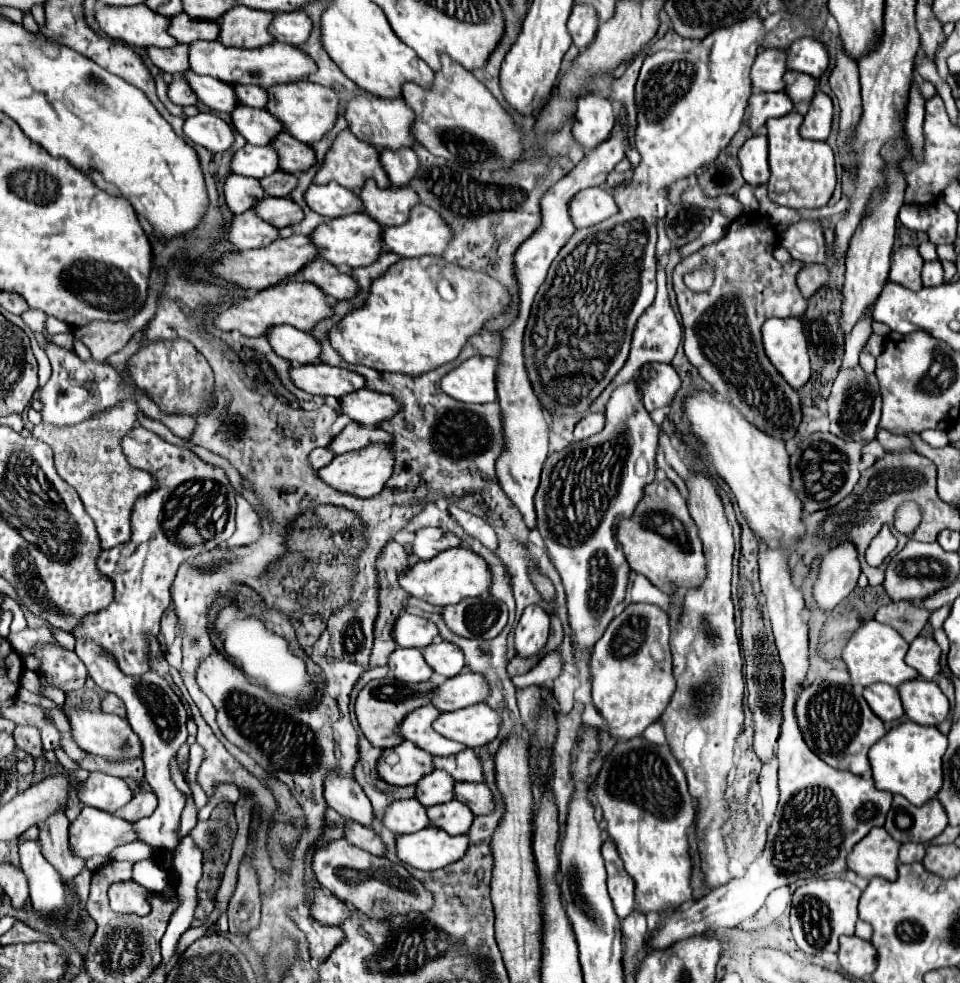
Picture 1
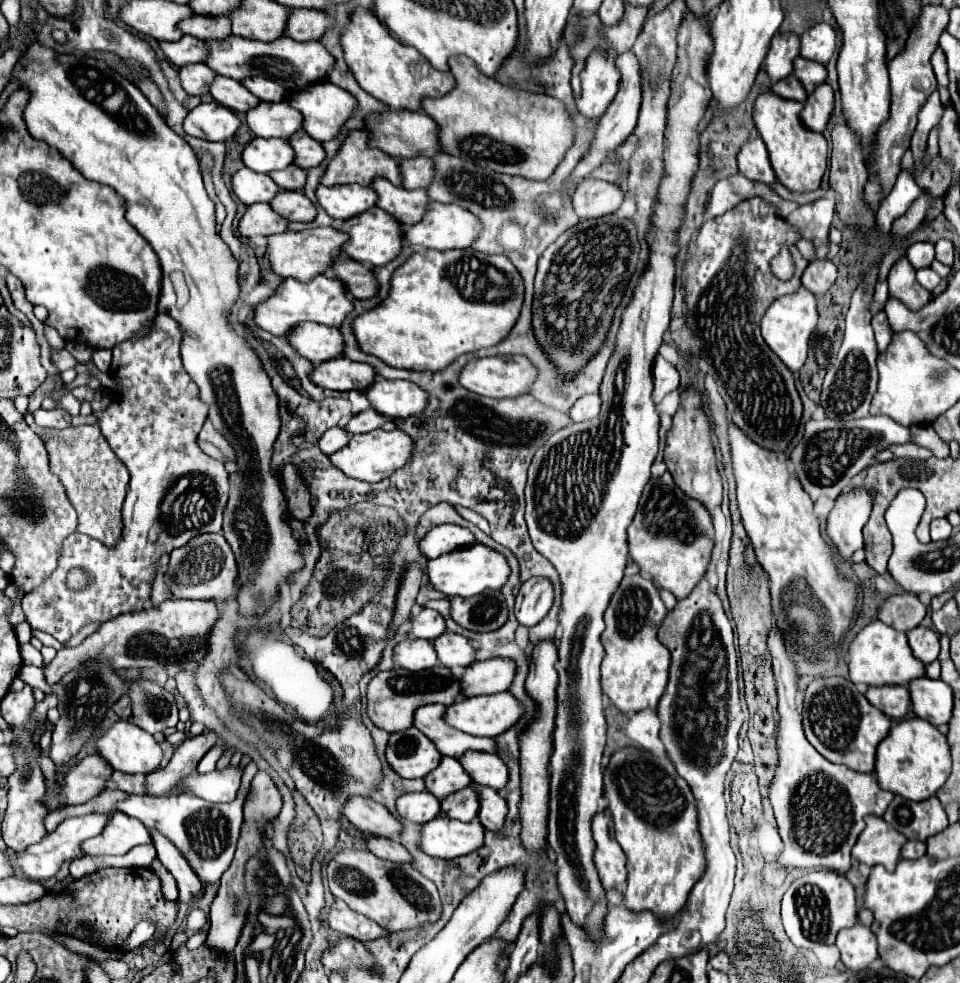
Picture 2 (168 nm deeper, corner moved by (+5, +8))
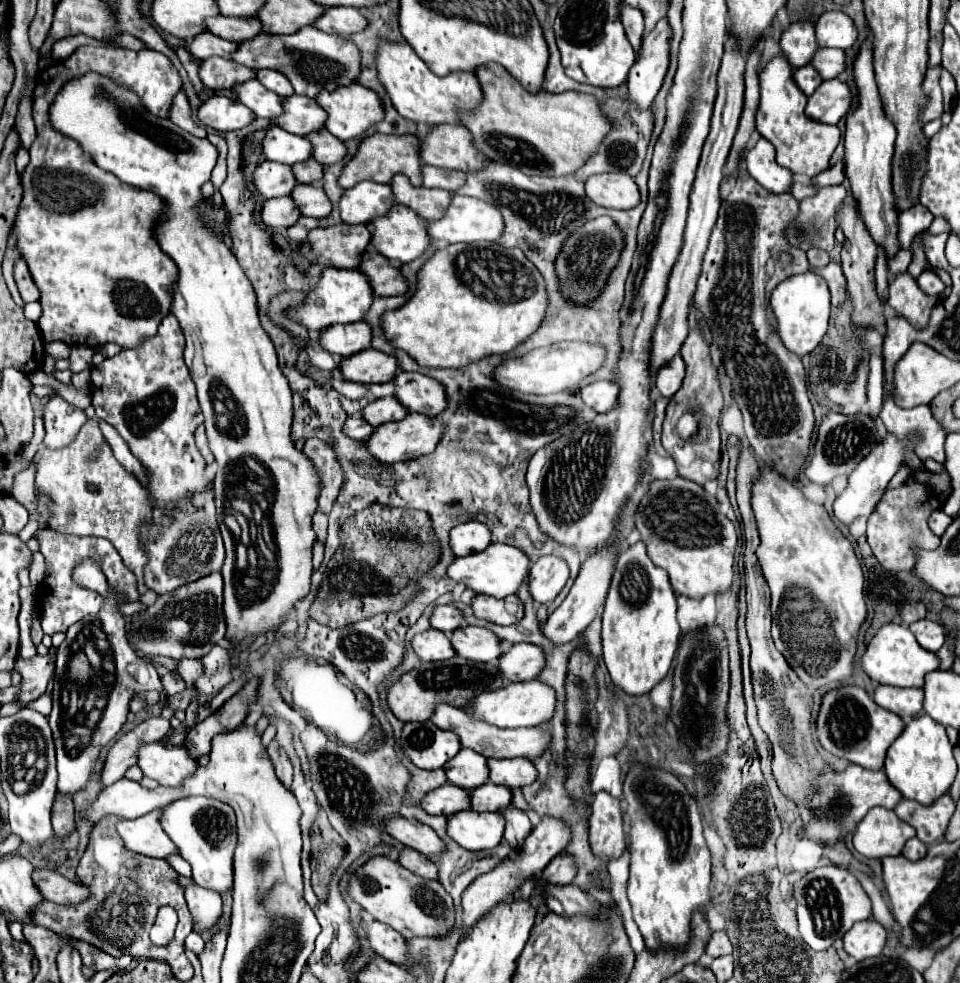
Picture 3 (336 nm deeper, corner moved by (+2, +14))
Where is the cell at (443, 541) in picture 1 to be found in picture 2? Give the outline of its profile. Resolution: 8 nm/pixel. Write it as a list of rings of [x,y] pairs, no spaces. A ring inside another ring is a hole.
[[[437,525],[427,533],[427,537],[421,539],[421,551],[425,557],[435,559],[443,553],[449,553],[473,543],[475,543],[475,537],[469,529],[459,525]]]

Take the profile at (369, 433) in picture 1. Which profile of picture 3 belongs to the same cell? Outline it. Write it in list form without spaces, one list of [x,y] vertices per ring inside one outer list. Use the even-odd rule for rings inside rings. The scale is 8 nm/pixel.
[[[384,397],[384,399],[376,399],[372,403],[368,403],[364,409],[362,409],[362,417],[372,425],[372,427],[378,427],[382,423],[388,423],[388,421],[400,421],[408,415],[408,411],[398,403],[394,401],[394,397]]]

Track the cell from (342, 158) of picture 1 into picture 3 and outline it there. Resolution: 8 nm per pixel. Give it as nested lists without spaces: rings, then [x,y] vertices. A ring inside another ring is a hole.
[[[374,133],[370,137],[366,137],[360,145],[356,155],[344,165],[338,183],[342,189],[350,189],[352,185],[360,183],[360,181],[376,181],[376,183],[390,183],[392,175],[402,173],[410,179],[412,185],[420,185],[420,155],[418,155],[418,141],[414,135],[384,135],[384,133]]]

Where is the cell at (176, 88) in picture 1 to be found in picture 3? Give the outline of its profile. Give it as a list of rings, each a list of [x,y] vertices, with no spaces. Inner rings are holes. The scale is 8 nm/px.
[[[210,57],[206,61],[200,61],[198,75],[208,89],[218,91],[218,89],[232,89],[232,85],[252,79],[256,71],[224,57]]]

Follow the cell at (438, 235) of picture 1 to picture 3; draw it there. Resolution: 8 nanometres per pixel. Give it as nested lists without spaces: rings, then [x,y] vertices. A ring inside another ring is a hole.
[[[454,195],[450,199],[450,207],[446,209],[444,217],[438,221],[428,223],[428,235],[434,241],[444,241],[444,243],[474,243],[474,241],[496,241],[502,235],[504,221],[500,211],[482,199],[474,197],[460,197]]]

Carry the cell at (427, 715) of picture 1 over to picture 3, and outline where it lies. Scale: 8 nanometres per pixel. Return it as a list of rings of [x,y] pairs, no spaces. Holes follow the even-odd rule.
[[[444,703],[434,707],[434,713],[432,713],[430,721],[434,725],[438,725],[440,729],[454,731],[458,735],[462,747],[468,747],[468,749],[472,749],[476,753],[482,753],[484,757],[498,757],[498,759],[504,759],[504,757],[536,757],[548,747],[548,741],[550,741],[550,735],[544,733],[538,727],[502,729],[502,727],[488,725],[484,721],[478,721],[478,719],[470,717],[468,713],[464,713],[464,709],[458,709],[458,707],[452,707],[452,705],[444,705]]]

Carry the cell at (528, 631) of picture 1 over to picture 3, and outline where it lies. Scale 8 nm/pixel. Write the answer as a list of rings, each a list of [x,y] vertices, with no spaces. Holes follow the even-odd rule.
[[[554,555],[540,557],[536,563],[532,563],[530,575],[528,575],[528,591],[536,603],[550,603],[558,597],[562,587],[568,581],[568,565]]]

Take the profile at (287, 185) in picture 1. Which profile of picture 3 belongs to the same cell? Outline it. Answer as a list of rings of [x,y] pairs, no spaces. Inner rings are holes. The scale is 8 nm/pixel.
[[[308,159],[308,161],[294,165],[292,173],[298,179],[298,183],[318,183],[318,181],[322,181],[322,165],[316,159]]]

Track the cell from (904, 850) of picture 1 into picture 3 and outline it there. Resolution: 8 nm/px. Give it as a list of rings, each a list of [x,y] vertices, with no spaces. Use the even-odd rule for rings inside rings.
[[[912,837],[910,841],[906,841],[906,845],[902,849],[902,855],[912,859],[912,861],[916,861],[916,859],[922,859],[926,855],[926,851],[928,851],[926,845],[918,837]]]

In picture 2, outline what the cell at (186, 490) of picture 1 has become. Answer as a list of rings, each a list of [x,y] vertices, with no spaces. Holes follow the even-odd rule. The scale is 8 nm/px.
[[[157,315],[155,325],[147,337],[119,343],[113,349],[109,377],[117,387],[115,391],[109,391],[111,403],[107,405],[107,409],[95,411],[95,417],[111,449],[131,473],[129,493],[123,503],[123,537],[115,547],[109,549],[93,537],[87,537],[83,533],[71,533],[61,543],[57,569],[45,579],[43,585],[27,593],[21,601],[29,625],[37,631],[53,635],[61,643],[67,643],[71,635],[75,635],[85,623],[105,623],[121,613],[141,611],[149,601],[159,557],[163,553],[171,553],[175,547],[185,545],[187,539],[199,533],[217,533],[221,529],[223,509],[229,491],[229,473],[225,471],[225,465],[221,461],[211,459],[197,445],[197,435],[207,419],[207,407],[203,407],[199,391],[187,371],[183,371],[183,363],[179,359],[181,337],[183,335],[175,319],[171,319],[169,315]],[[73,567],[83,567],[91,573],[91,585],[83,593],[73,593],[65,587],[67,571]]]

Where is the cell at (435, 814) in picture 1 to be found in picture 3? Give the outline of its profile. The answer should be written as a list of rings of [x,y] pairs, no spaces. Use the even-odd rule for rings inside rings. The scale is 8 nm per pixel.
[[[484,783],[470,791],[470,809],[474,811],[498,811],[512,803],[510,789],[494,783]]]

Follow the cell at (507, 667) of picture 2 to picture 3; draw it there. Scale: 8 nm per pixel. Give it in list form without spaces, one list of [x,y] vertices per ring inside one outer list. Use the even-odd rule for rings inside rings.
[[[516,643],[498,659],[498,671],[506,681],[530,681],[544,667],[544,653],[530,643]]]

